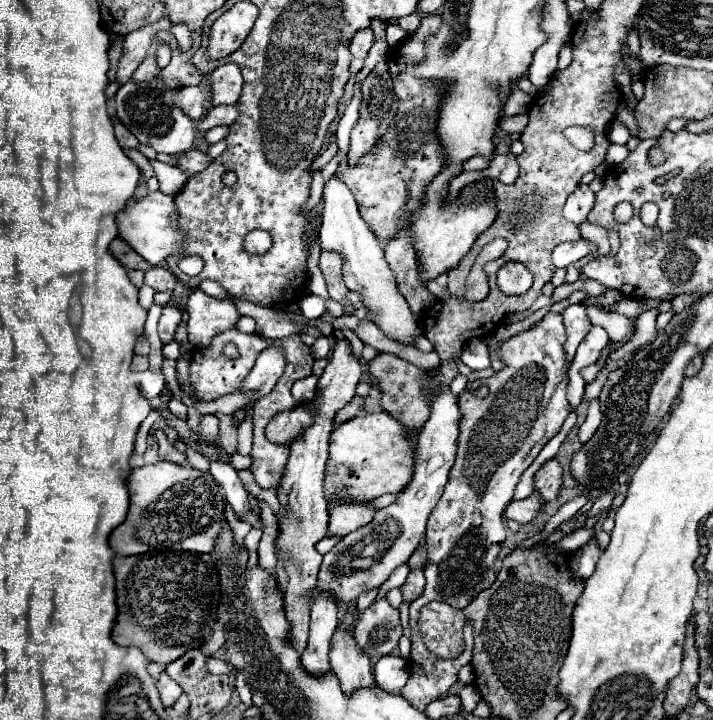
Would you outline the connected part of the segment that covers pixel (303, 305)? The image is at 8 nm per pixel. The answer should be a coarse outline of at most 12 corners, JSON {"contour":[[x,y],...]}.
{"contour":[[310,294],[300,302],[306,318],[324,314],[326,300]]}

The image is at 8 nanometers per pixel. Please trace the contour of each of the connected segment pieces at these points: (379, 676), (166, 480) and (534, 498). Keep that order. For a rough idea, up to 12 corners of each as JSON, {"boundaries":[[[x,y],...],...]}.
{"boundaries":[[[384,656],[374,666],[376,684],[400,694],[408,680],[408,660]],[[174,462],[132,470],[120,556],[212,552],[226,496]],[[532,492],[512,500],[506,518],[520,524],[532,522],[542,510],[542,498]]]}

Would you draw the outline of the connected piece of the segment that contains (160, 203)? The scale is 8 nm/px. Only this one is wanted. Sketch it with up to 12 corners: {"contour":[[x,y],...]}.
{"contour":[[150,192],[118,214],[124,238],[152,266],[180,254],[174,196]]}

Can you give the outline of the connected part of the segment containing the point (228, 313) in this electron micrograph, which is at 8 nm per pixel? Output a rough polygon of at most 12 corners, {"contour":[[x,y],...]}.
{"contour":[[194,290],[186,304],[190,342],[208,348],[236,328],[230,300]]}

